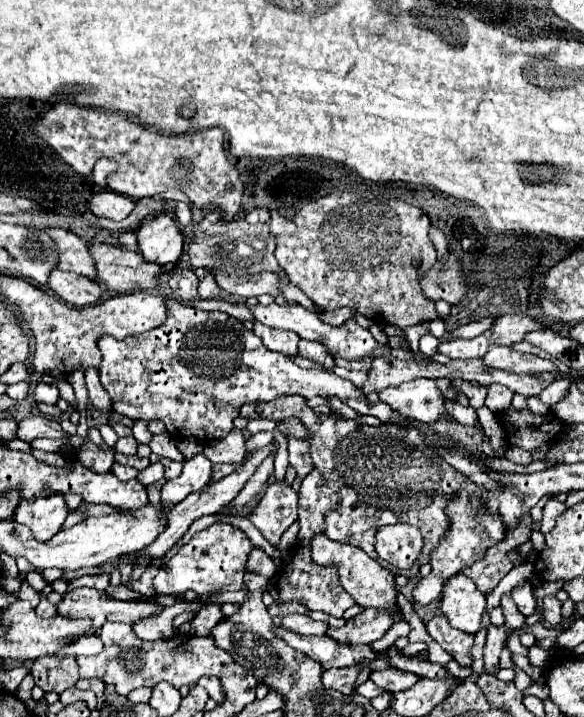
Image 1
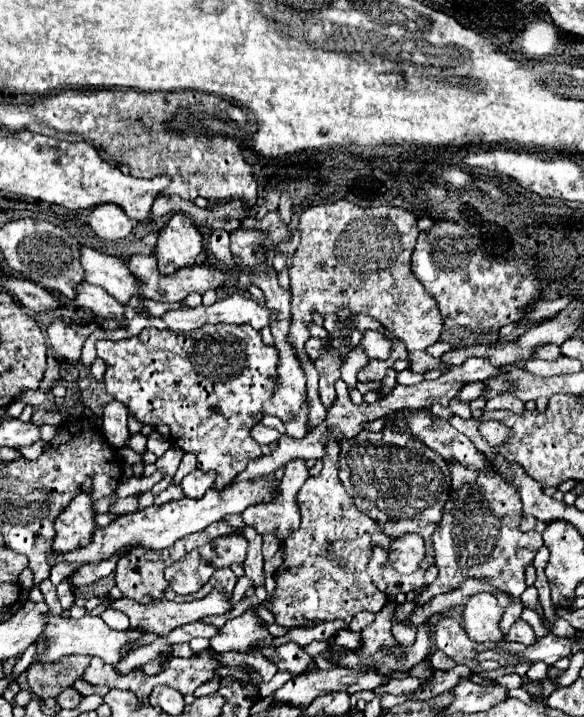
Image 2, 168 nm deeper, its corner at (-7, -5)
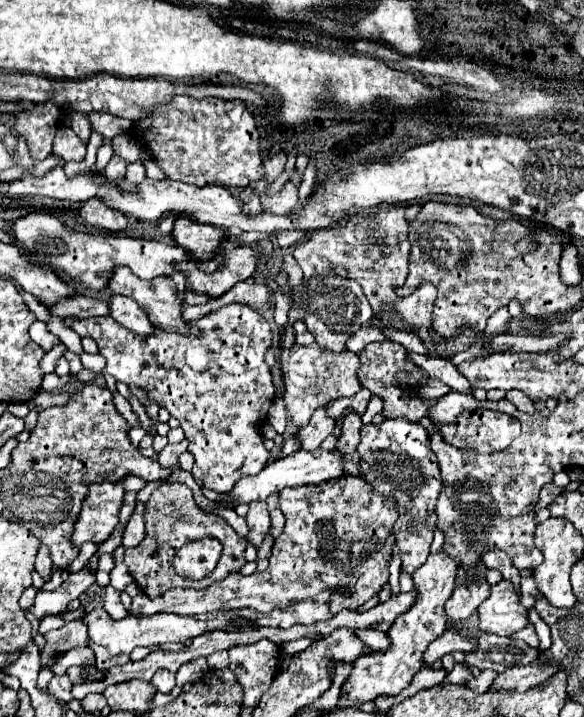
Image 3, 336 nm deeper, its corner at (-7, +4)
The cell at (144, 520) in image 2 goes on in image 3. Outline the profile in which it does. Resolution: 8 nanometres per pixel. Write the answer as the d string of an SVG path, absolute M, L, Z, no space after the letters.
M315 449L315 451L295 451L283 459L277 459L269 465L265 465L263 471L259 471L257 475L249 475L249 477L241 477L233 489L229 493L223 495L223 501L215 501L215 505L219 507L237 507L241 503L251 503L251 501L263 501L273 493L279 493L285 487L301 487L301 485L317 485L321 481L327 479L337 479L341 475L361 475L359 473L359 455L351 453L351 455L341 455L341 453L333 453L333 451L323 451L323 449Z

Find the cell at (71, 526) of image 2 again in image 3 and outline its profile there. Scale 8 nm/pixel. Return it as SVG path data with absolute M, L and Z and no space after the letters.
M93 483L81 503L79 519L75 519L71 543L81 547L85 541L105 541L119 521L117 513L123 505L123 495L125 489L121 483Z

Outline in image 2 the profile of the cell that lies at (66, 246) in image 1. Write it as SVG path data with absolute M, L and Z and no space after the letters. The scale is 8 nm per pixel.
M83 246L81 264L85 270L85 282L105 288L123 306L127 306L131 298L143 298L143 292L139 288L141 282L119 258Z

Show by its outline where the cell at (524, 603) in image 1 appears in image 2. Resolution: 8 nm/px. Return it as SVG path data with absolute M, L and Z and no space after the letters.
M517 620L511 630L507 632L505 636L507 642L519 642L519 644L525 644L525 646L531 646L537 642L537 636L533 632L533 628L525 622L525 620Z

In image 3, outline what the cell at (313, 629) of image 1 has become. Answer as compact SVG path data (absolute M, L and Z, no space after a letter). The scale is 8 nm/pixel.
M359 629L359 631L355 631L357 635L359 635L359 639L363 641L363 643L367 643L367 647L371 647L373 651L381 651L383 647L387 649L389 645L389 641L387 641L387 635L385 633L381 633L381 631L375 631L375 629Z

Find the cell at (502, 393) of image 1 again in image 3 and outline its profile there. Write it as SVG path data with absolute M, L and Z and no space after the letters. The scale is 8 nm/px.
M507 391L507 399L523 413L535 413L533 401L527 399L527 395L523 395L523 391Z

